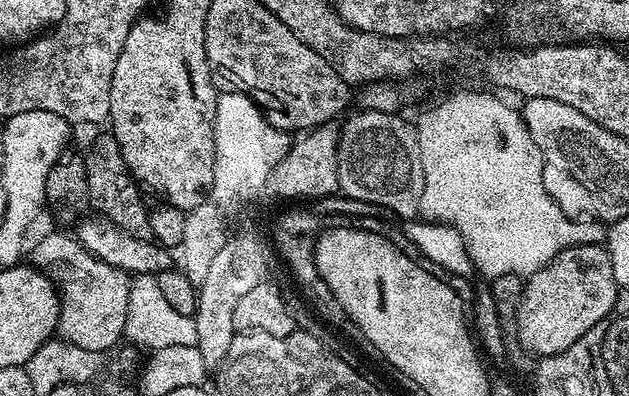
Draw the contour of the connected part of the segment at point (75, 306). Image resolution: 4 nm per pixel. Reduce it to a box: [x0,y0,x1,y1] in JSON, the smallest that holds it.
[29,233,132,352]

